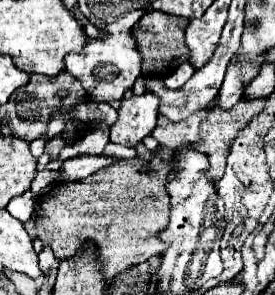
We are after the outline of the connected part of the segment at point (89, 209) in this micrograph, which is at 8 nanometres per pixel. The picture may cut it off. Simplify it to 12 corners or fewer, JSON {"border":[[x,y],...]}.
{"border":[[171,163],[55,183],[27,233],[105,279],[161,255]]}

